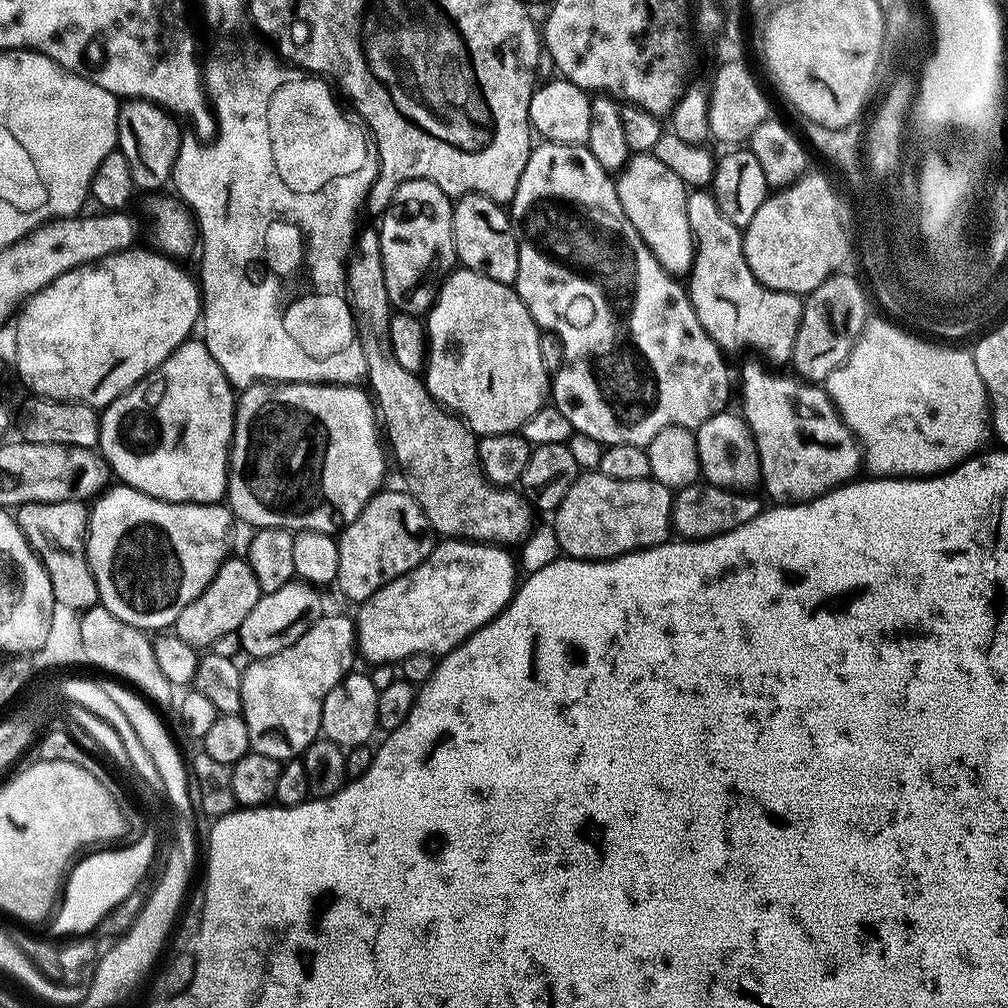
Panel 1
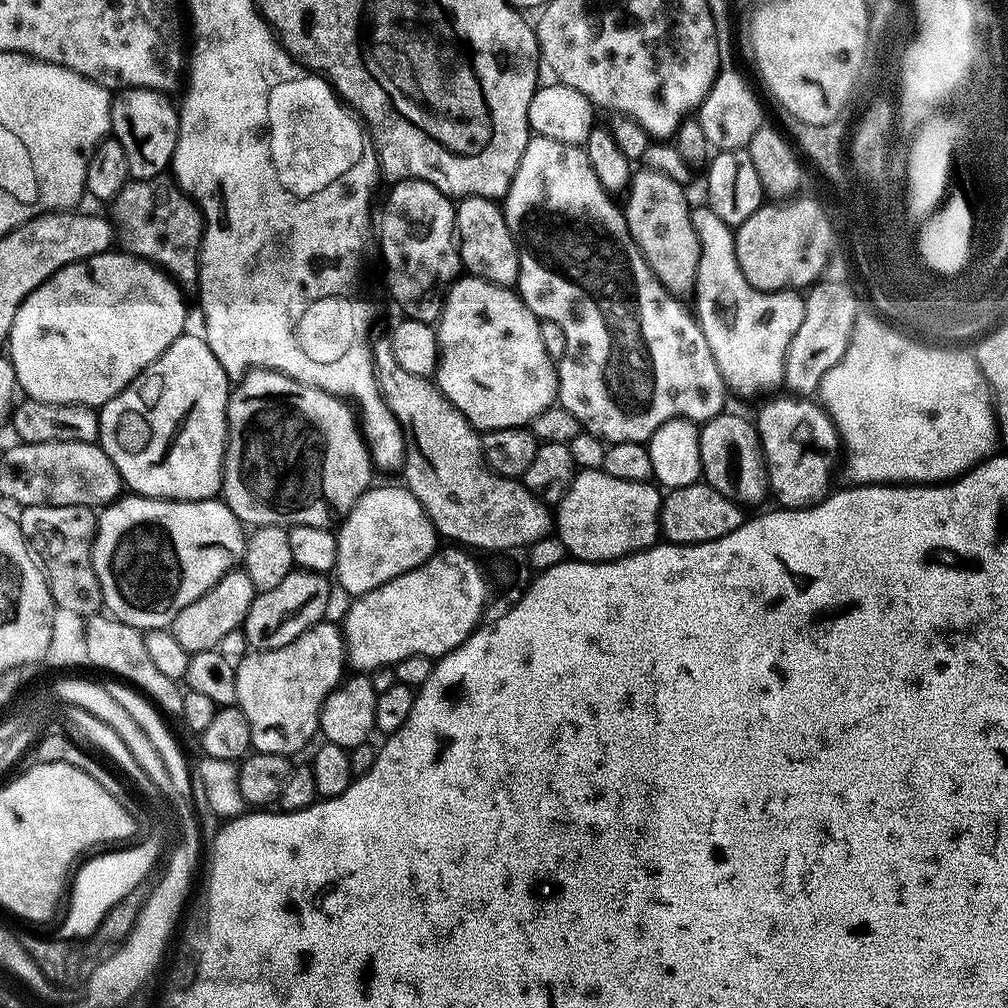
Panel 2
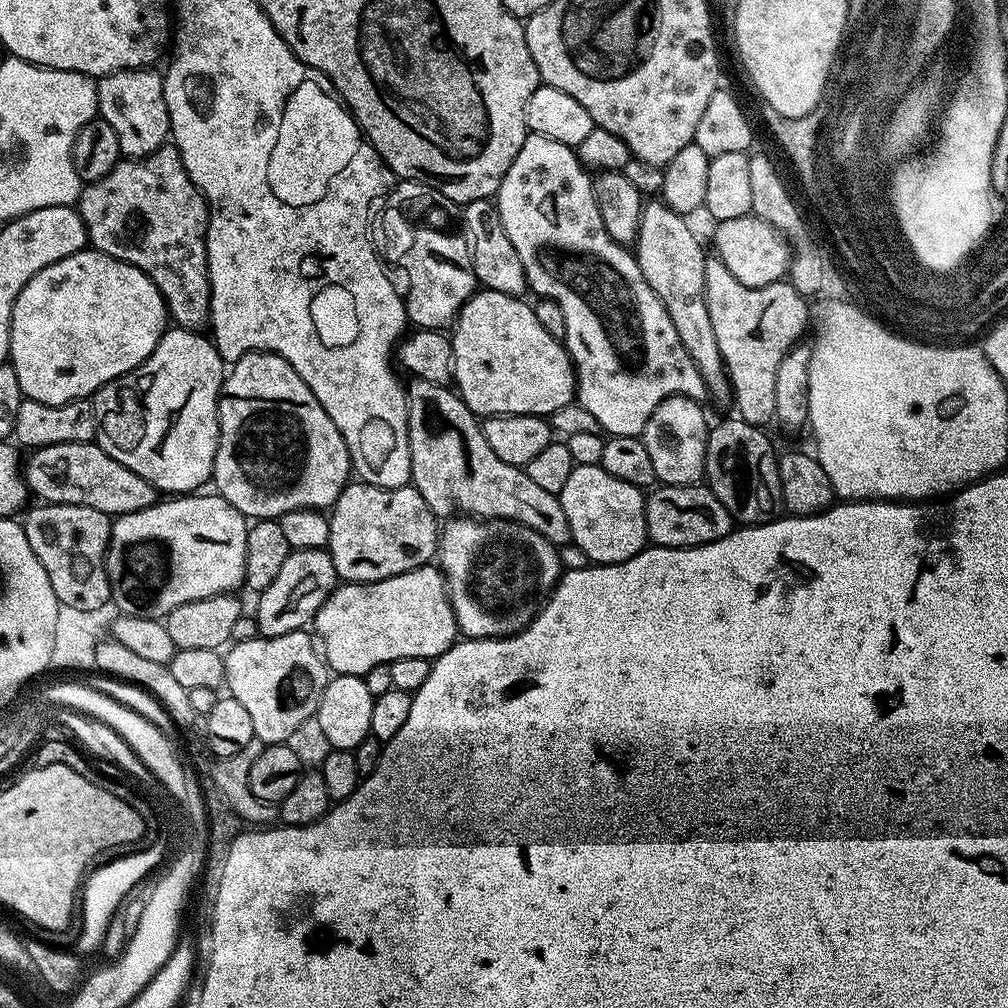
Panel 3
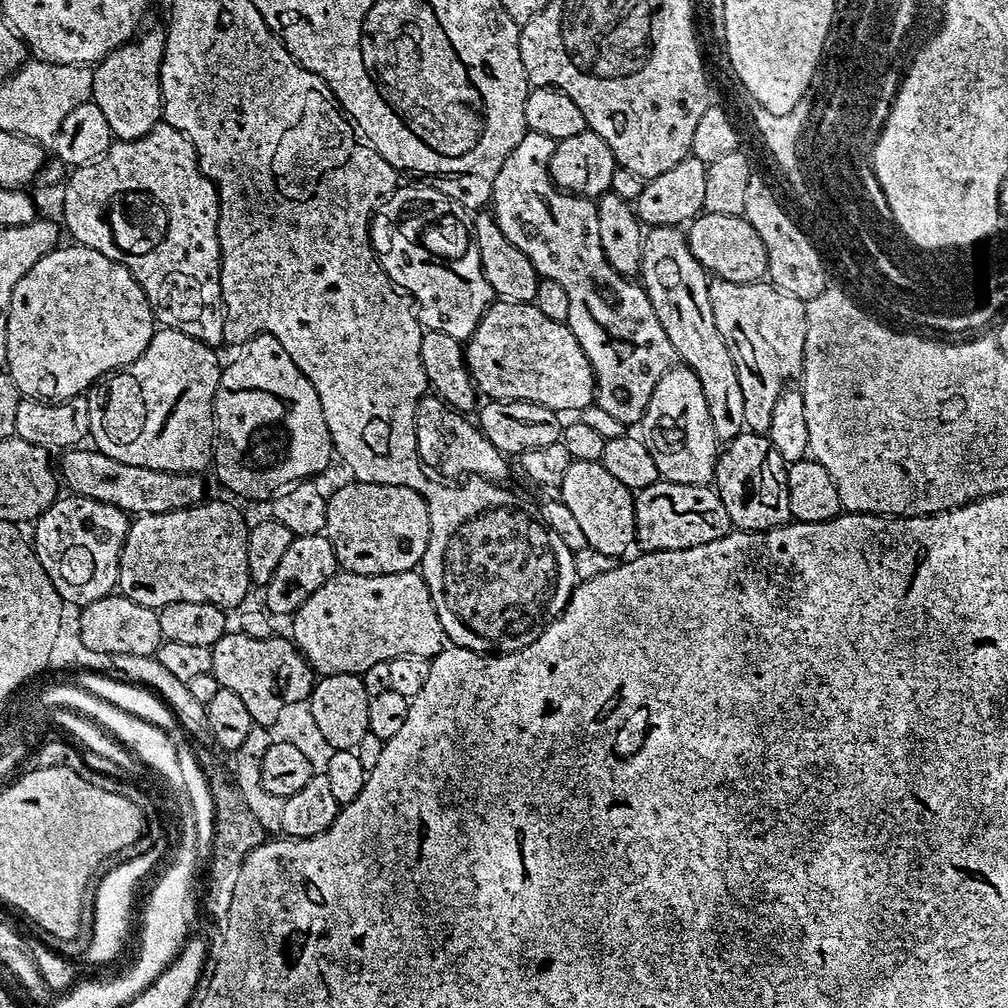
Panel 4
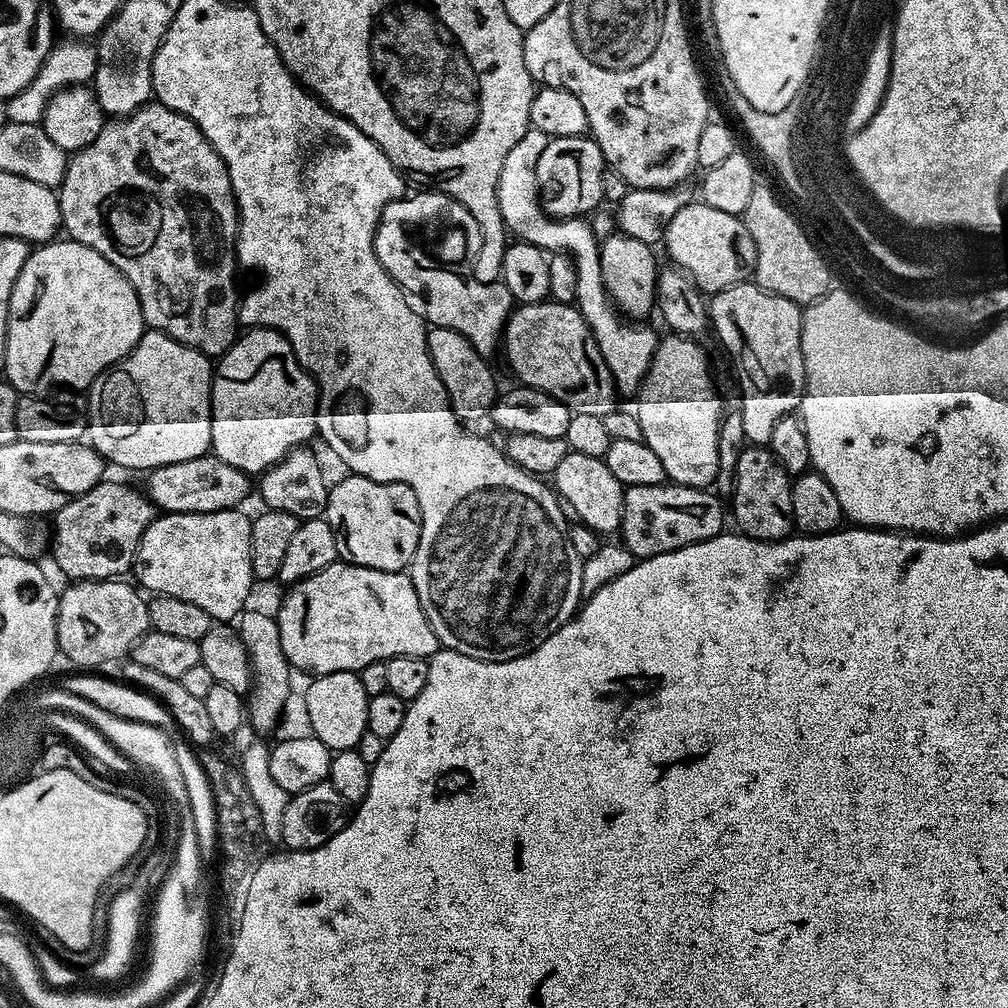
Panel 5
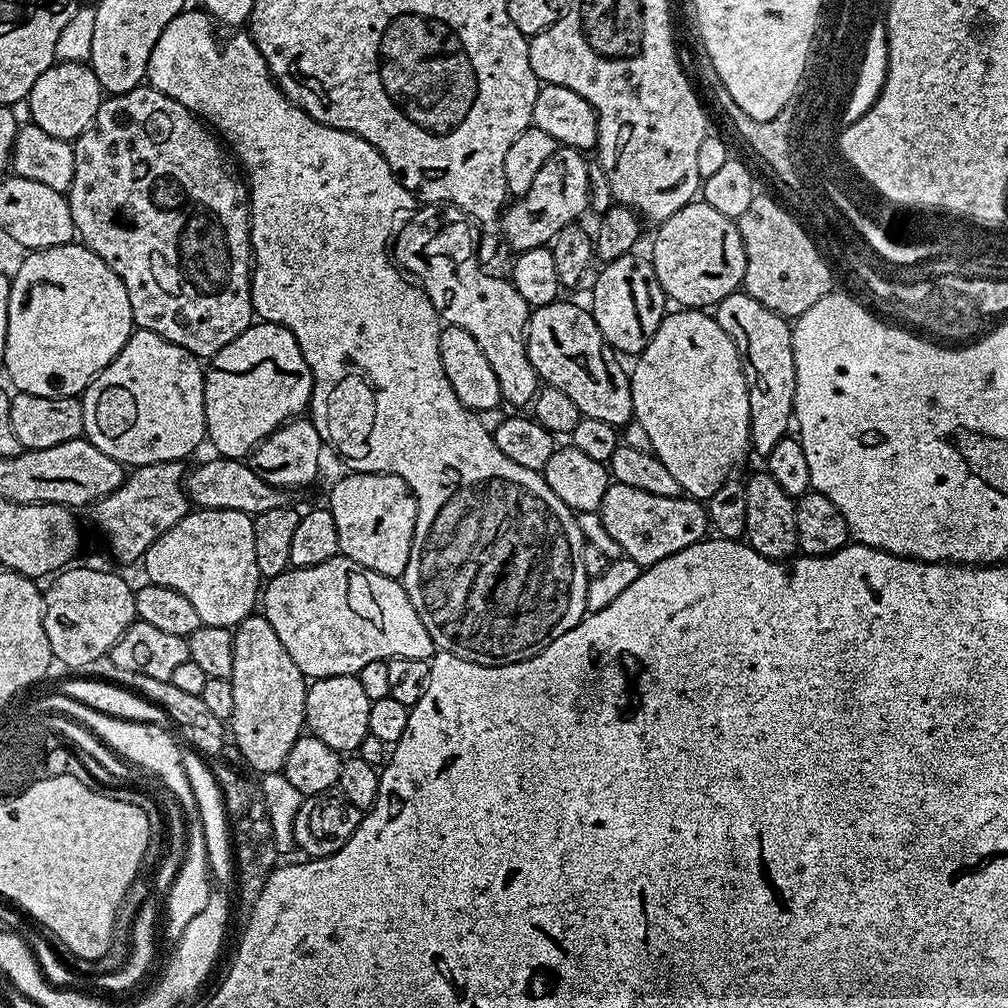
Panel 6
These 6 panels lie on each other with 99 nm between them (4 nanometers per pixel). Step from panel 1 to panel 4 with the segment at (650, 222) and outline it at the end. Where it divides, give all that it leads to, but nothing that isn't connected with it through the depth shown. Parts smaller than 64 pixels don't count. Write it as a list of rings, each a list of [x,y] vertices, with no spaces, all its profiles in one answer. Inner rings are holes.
[[[679,227],[648,228],[644,232],[638,280],[650,298],[650,306],[654,306],[654,314],[658,314],[658,322],[662,322],[662,330],[666,330],[666,338],[670,338],[670,346],[674,346],[677,357],[696,375],[698,382],[702,382],[706,410],[710,410],[710,426],[714,426],[717,441],[733,440],[739,432],[745,431],[746,409],[742,399],[742,385],[738,383],[738,370],[734,366],[734,358],[722,334],[718,334],[718,326],[714,326],[714,310],[710,306],[708,289],[709,273],[705,272],[698,258],[694,258],[687,235]]]

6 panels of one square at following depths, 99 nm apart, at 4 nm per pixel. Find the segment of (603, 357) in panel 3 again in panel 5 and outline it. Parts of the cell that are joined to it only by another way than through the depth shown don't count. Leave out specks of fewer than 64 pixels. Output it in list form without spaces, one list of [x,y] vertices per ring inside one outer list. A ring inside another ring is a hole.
[[[529,127],[528,132],[526,134],[522,134],[522,138],[518,138],[518,142],[515,146],[513,146],[510,150],[510,154],[506,154],[506,162],[502,162],[502,174],[498,178],[498,186],[496,189],[498,190],[498,206],[502,210],[502,218],[504,219],[505,229],[517,241],[523,242],[525,244],[533,244],[534,246],[538,246],[539,248],[543,248],[545,252],[549,254],[555,254],[557,252],[566,252],[569,253],[572,257],[572,261],[576,263],[576,273],[578,274],[578,290],[576,291],[576,299],[574,301],[575,307],[580,309],[581,314],[584,315],[585,320],[588,321],[588,325],[592,328],[592,335],[595,336],[597,344],[600,346],[600,353],[606,358],[606,362],[608,363],[608,368],[612,372],[612,376],[616,379],[616,390],[617,393],[624,394],[624,392],[632,392],[635,393],[637,389],[639,389],[640,385],[644,383],[644,375],[648,372],[648,367],[652,365],[652,356],[656,352],[656,346],[658,343],[658,336],[655,336],[654,333],[651,332],[648,328],[640,328],[644,326],[637,326],[632,322],[623,322],[624,324],[620,324],[621,317],[617,315],[614,311],[614,305],[611,300],[608,298],[608,291],[606,290],[606,286],[602,282],[602,266],[600,265],[600,244],[598,243],[598,239],[596,240],[596,236],[592,233],[592,228],[588,224],[588,222],[557,222],[551,218],[549,218],[544,209],[540,206],[540,198],[536,191],[536,159],[542,154],[542,150],[546,150],[546,146],[549,142],[549,137],[542,130],[538,130],[537,128]]]

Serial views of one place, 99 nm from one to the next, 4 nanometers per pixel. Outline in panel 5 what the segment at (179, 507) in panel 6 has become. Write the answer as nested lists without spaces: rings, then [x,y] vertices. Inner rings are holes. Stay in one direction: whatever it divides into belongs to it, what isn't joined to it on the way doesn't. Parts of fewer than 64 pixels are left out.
[[[96,484],[86,494],[75,496],[66,501],[51,517],[52,520],[52,556],[56,564],[69,577],[69,581],[77,580],[111,580],[123,577],[133,571],[136,562],[136,551],[142,542],[142,536],[152,525],[158,515],[158,508],[147,495],[144,496],[136,488],[128,484]]]

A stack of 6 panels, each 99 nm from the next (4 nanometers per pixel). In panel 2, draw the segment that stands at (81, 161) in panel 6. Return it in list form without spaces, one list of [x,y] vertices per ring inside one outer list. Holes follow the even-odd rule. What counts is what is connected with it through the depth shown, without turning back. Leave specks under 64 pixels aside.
[[[133,179],[115,196],[110,207],[110,223],[115,239],[123,251],[155,264],[181,286],[197,283],[200,274],[200,241],[204,238],[204,218],[196,201],[181,190],[175,179]]]

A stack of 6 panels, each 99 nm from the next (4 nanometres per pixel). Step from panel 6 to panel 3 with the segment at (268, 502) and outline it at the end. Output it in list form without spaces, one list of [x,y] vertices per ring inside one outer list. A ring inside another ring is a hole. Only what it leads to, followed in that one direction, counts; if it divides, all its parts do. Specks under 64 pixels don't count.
[[[70,442],[69,444],[55,444],[45,448],[37,448],[31,453],[29,460],[25,459],[22,464],[24,481],[28,483],[29,493],[33,497],[37,496],[37,501],[45,504],[77,504],[78,506],[90,506],[94,510],[104,512],[109,518],[125,516],[138,510],[146,510],[151,504],[157,503],[158,493],[156,487],[146,478],[134,474],[122,462],[110,458],[106,450],[102,450],[100,445],[93,442],[90,444],[79,444]]]

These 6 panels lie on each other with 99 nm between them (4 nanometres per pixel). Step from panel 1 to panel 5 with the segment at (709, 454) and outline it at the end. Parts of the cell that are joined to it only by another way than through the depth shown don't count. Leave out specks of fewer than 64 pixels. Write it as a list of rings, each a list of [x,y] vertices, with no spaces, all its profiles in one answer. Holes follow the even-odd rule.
[[[748,446],[738,458],[736,480],[732,484],[730,516],[736,519],[741,533],[755,540],[784,540],[793,535],[792,480],[788,472],[764,446]]]

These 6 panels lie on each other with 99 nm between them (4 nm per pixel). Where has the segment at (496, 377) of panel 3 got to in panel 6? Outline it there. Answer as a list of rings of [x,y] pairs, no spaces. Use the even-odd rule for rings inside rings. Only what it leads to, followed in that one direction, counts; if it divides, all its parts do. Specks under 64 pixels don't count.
[[[557,298],[553,304],[535,309],[528,317],[526,329],[526,347],[528,357],[534,366],[537,377],[547,387],[562,390],[578,406],[581,417],[598,418],[601,422],[610,422],[623,426],[633,419],[632,385],[627,371],[620,369],[617,357],[606,347],[602,334],[594,322],[591,311],[587,307],[579,308],[565,298]]]

